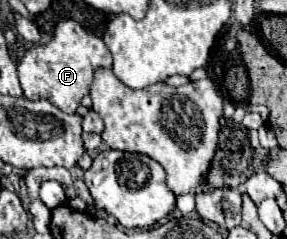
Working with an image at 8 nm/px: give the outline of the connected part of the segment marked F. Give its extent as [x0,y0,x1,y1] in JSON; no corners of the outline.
[18,19,112,113]

